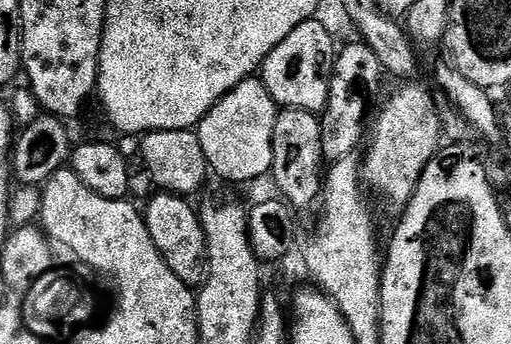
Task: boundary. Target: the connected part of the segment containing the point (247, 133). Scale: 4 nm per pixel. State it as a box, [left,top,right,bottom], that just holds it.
[197,76,277,182]

